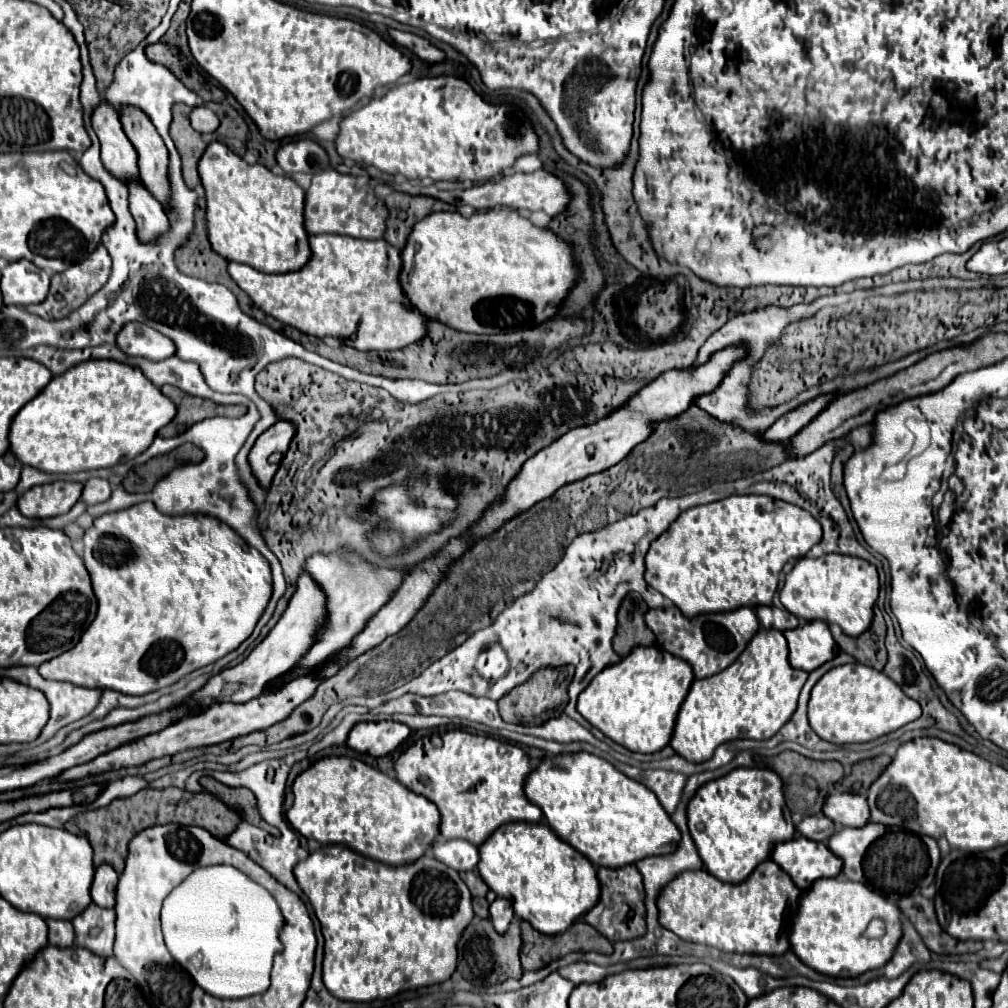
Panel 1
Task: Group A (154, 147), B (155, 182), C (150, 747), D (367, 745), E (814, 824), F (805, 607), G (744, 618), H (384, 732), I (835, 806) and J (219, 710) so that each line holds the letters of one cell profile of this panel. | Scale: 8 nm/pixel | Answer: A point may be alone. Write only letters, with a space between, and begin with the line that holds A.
A B
C J
D H
E
F
G
I

